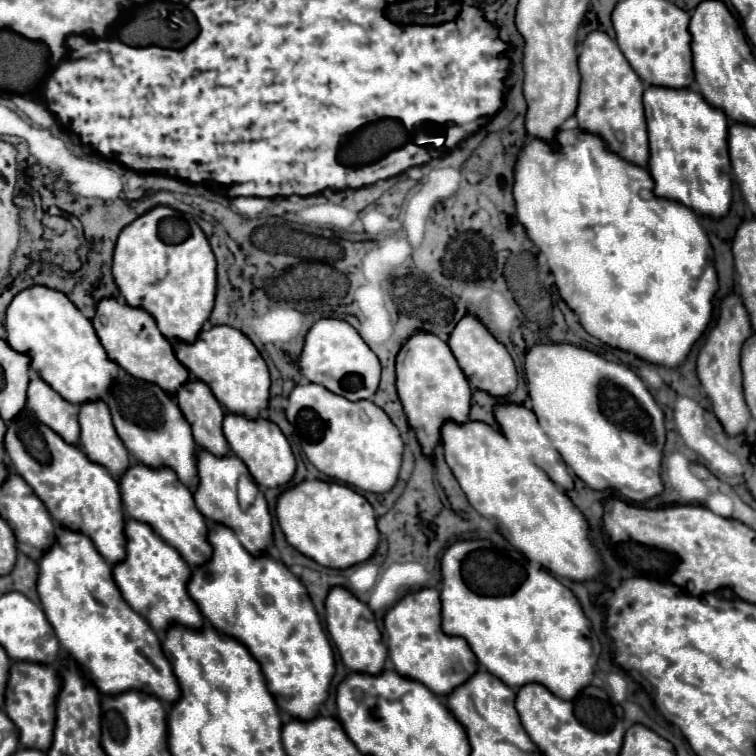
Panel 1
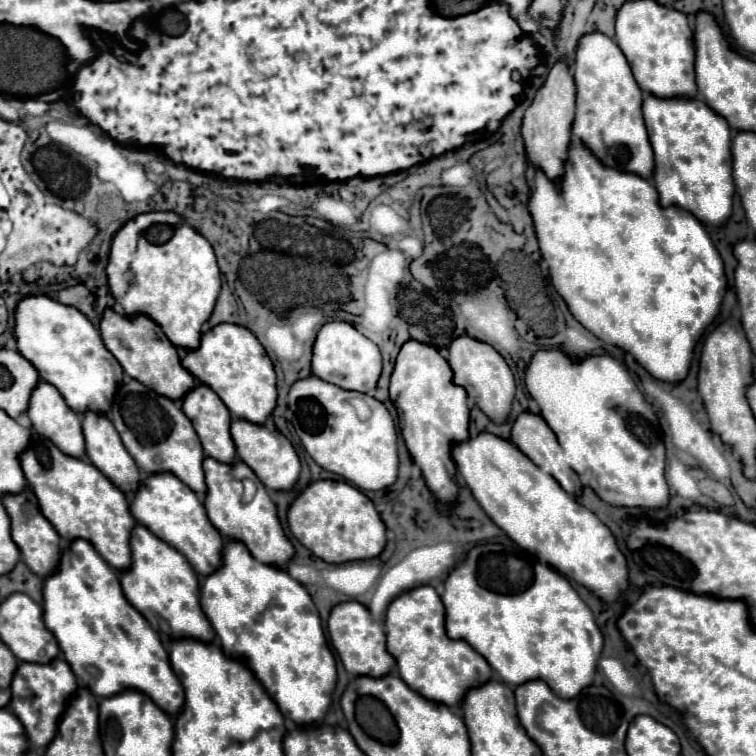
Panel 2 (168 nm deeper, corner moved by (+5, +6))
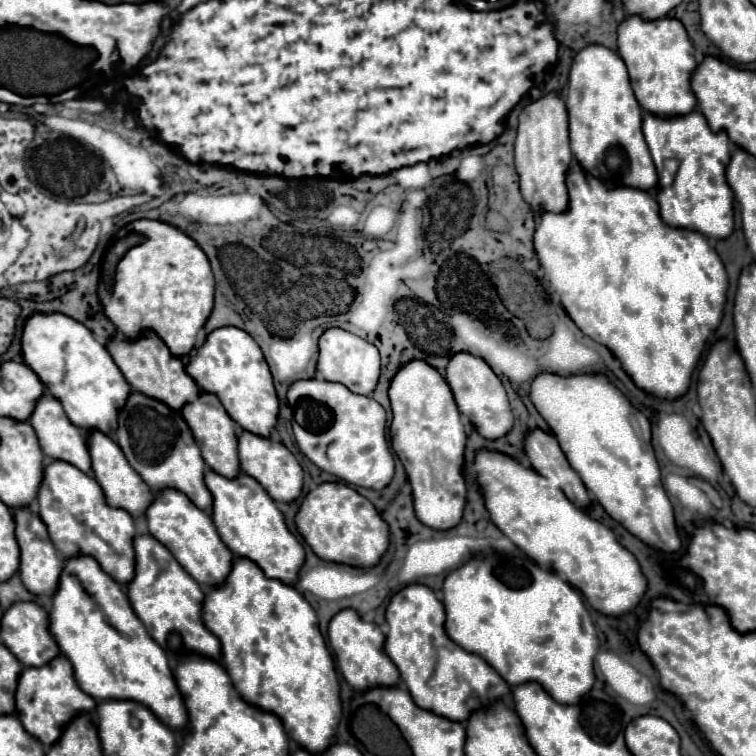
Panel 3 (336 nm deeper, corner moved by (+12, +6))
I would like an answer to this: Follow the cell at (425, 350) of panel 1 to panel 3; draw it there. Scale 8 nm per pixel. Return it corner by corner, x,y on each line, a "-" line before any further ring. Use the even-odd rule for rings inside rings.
410,361
392,379
390,403
394,413
390,441
408,473
416,517
430,529
448,531
460,523
466,503
466,479
462,473
466,431
452,391
428,363

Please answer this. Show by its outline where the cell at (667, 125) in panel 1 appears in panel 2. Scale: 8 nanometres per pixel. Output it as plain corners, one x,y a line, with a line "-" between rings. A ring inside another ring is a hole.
651,93
643,99
643,117
655,153
653,183
659,193
659,205
677,205
687,209
701,223
725,223
731,215
735,191
731,177
729,123
703,101
689,97
661,99

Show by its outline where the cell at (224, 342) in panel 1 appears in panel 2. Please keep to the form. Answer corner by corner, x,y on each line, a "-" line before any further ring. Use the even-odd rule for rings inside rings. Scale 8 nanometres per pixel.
219,323
209,333
201,337
201,345
195,351
187,351
181,359
183,367
191,371
201,383
211,387
221,401
227,405
233,417
243,417
247,421
259,421
263,425
271,411
275,409
277,389
275,389
275,371
273,363
267,357
263,345
257,337
233,323

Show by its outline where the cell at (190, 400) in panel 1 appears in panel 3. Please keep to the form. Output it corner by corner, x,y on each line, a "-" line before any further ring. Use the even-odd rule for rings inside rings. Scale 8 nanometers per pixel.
202,393
196,401
184,405
182,415
194,433
194,439
202,451
206,465
212,471
216,471
218,475
222,475
226,479
234,479
240,473
240,461
238,461
238,453
236,453
238,431
236,431
236,423
228,417
226,409
220,405
218,397
212,393

